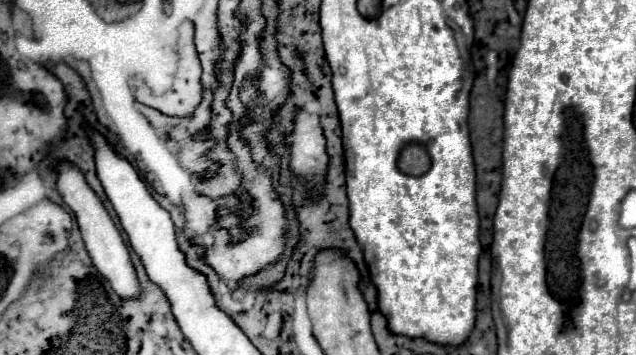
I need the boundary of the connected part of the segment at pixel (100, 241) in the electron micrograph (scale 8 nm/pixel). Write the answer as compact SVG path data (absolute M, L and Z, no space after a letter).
M63 163L59 169L59 181L57 181L57 189L63 195L63 201L75 211L77 215L77 223L81 229L81 237L87 245L87 251L93 259L95 269L99 271L101 277L105 277L111 285L111 289L121 297L121 299L135 299L141 293L141 285L135 273L135 267L131 263L129 257L129 249L119 233L119 229L115 227L115 223L111 221L109 213L105 211L103 203L99 201L99 197L93 193L93 189L87 185L83 173L71 165L71 163Z

